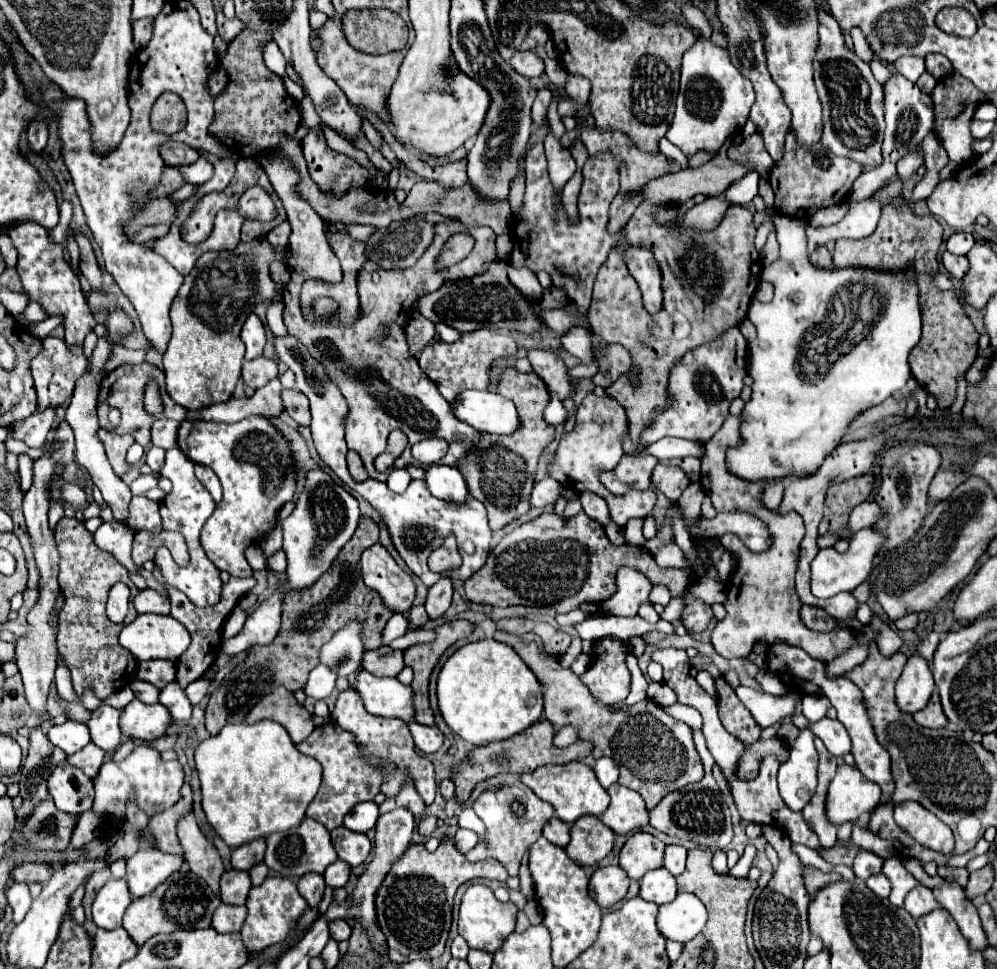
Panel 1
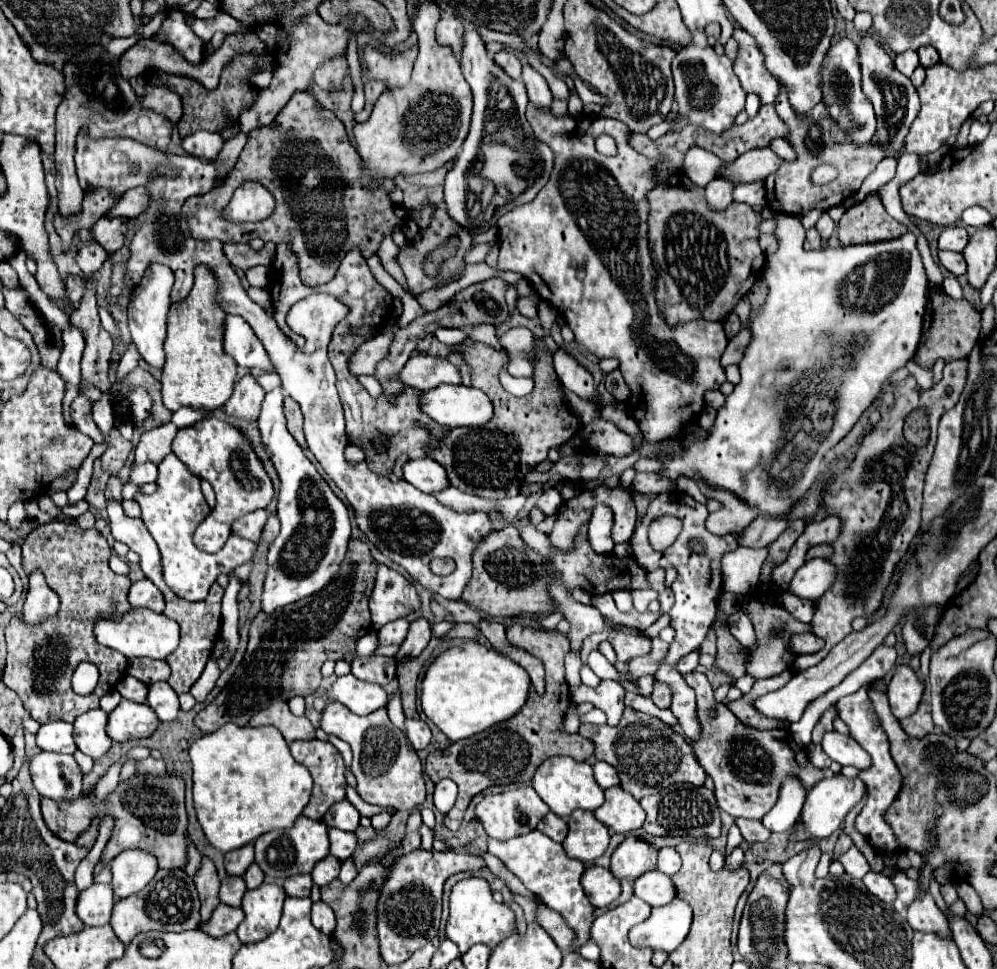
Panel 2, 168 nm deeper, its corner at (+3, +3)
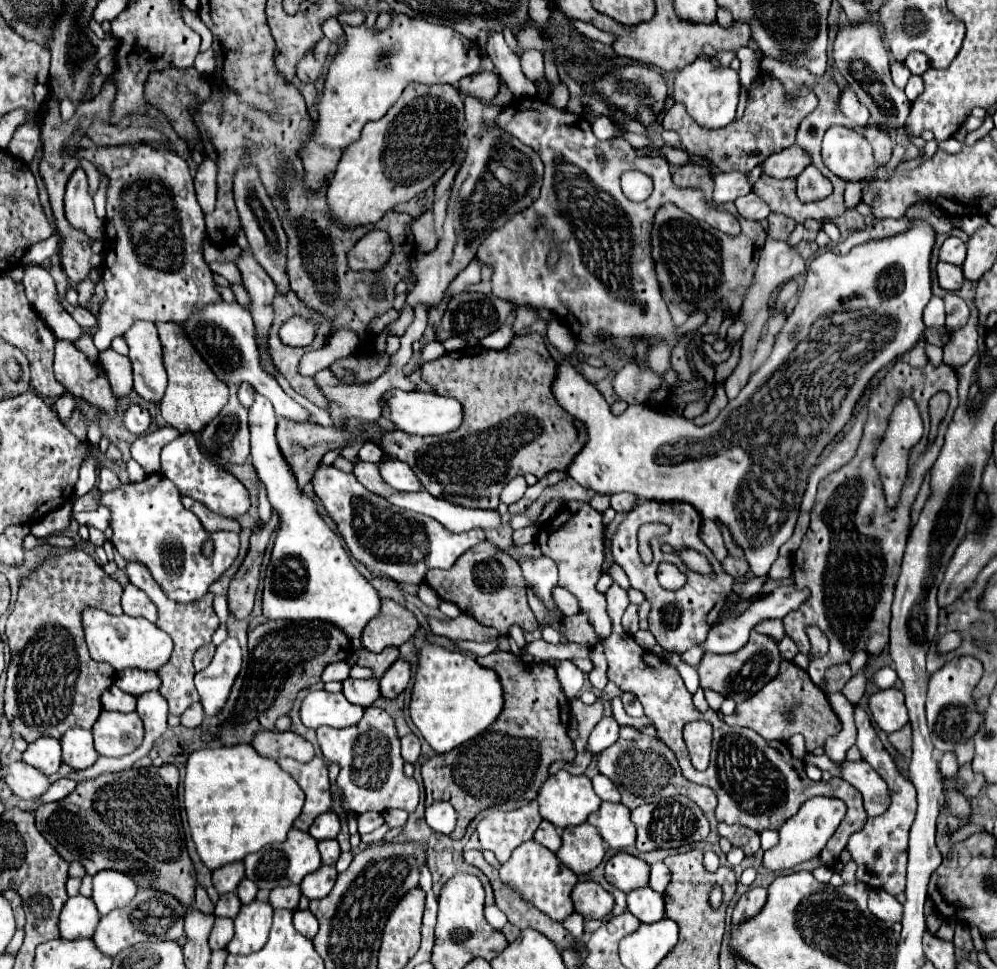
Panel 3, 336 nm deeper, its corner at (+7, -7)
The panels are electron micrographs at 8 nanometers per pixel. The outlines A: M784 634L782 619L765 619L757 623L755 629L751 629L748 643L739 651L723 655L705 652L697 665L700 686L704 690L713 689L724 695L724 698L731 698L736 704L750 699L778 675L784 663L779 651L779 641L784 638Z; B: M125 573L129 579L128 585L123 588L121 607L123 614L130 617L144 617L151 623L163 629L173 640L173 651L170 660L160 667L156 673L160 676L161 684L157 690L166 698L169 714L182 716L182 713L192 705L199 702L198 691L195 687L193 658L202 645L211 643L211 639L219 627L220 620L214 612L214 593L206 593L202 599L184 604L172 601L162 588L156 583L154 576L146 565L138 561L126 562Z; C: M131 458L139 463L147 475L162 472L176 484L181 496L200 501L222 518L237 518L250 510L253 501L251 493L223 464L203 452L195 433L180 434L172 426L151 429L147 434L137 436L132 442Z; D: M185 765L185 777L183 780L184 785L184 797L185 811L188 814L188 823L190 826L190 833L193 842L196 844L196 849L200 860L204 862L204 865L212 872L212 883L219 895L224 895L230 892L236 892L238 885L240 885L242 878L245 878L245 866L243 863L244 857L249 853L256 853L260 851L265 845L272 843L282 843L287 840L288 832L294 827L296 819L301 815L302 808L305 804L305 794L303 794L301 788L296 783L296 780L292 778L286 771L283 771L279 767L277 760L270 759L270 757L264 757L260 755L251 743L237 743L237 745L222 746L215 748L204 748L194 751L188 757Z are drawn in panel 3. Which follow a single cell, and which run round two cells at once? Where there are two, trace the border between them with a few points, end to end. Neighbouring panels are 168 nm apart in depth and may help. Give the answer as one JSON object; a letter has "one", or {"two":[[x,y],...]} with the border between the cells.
{"A":{"two":[[755,630],[768,634],[778,641]]},"B":{"two":[[130,583],[138,586],[156,608],[155,624]]},"C":{"two":[[181,434],[161,449],[161,471]]},"D":{"two":[[242,860],[228,862],[213,870]]}}

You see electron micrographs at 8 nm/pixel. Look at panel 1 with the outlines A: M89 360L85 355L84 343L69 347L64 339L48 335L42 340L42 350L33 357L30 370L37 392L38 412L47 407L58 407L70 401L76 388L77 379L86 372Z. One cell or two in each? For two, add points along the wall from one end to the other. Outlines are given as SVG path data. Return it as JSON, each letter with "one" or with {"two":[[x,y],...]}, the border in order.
{"A":"one"}

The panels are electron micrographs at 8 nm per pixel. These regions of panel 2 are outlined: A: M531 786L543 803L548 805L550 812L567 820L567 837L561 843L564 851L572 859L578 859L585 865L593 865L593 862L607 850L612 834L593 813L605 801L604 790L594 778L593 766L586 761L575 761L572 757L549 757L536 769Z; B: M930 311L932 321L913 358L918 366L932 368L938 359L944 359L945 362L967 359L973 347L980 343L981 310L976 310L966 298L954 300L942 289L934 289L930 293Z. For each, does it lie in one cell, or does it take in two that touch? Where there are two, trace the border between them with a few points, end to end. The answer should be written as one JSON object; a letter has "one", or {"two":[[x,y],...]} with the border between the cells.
{"A":{"two":[[592,812],[585,809],[575,809],[567,819]]},"B":"one"}

